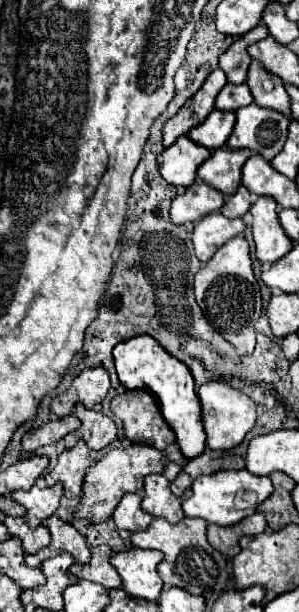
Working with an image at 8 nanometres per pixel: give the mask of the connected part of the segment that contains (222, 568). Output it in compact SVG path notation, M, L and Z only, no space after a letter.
M154 518L144 532L132 534L132 544L136 548L160 550L164 560L158 566L158 574L166 588L182 588L190 594L220 594L228 584L228 560L208 544L206 540L206 522L202 518L184 518L178 524L168 524L164 518Z

